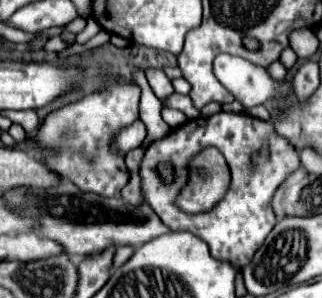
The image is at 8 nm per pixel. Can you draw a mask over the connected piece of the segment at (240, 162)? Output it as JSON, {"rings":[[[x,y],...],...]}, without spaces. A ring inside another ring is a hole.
{"rings":[[[220,111],[210,117],[190,119],[184,125],[172,129],[166,137],[150,143],[140,163],[142,195],[144,201],[156,211],[156,215],[160,215],[164,225],[168,225],[172,231],[194,233],[204,243],[208,243],[210,253],[216,259],[230,261],[232,265],[242,269],[250,263],[256,249],[264,243],[266,235],[276,225],[276,215],[272,211],[272,195],[276,193],[276,187],[280,187],[280,183],[284,183],[284,179],[298,167],[298,151],[288,143],[288,139],[274,131],[274,125],[270,121],[262,121],[246,113]],[[206,147],[216,147],[224,155],[232,173],[232,181],[228,193],[212,211],[192,215],[176,205],[176,197],[188,181],[190,159]],[[264,151],[268,151],[268,155],[264,155]],[[160,161],[174,163],[176,179],[172,185],[164,185],[160,181],[160,175],[156,175],[156,165]]]}

